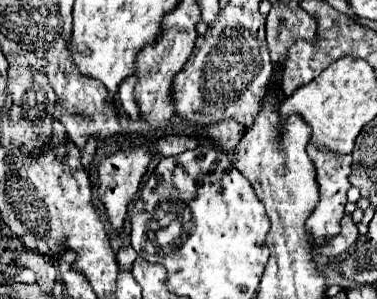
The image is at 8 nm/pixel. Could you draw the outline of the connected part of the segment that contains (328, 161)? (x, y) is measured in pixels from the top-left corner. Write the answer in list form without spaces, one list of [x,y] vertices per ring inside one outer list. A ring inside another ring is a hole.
[[[311,143],[307,147],[307,153],[311,161],[315,163],[315,173],[317,173],[317,185],[319,185],[319,205],[313,211],[313,215],[307,219],[307,233],[313,237],[313,247],[323,245],[323,241],[335,237],[341,227],[341,217],[345,215],[343,207],[345,203],[356,203],[361,197],[359,189],[351,187],[349,183],[349,173],[351,173],[351,155],[331,155],[325,151],[317,151]],[[349,187],[351,187],[349,189]]]

